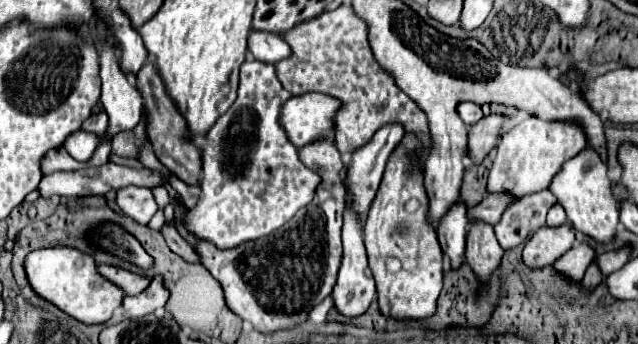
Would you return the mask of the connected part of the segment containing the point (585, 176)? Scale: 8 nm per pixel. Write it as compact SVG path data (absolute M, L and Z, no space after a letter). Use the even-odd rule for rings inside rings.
M587 147L585 151L581 151L581 155L575 155L573 159L569 159L559 171L557 179L553 179L549 189L557 195L575 231L585 233L597 243L609 243L615 239L619 229L619 203L615 201L611 191L607 165L601 163L601 159L597 159L595 151L589 151Z

